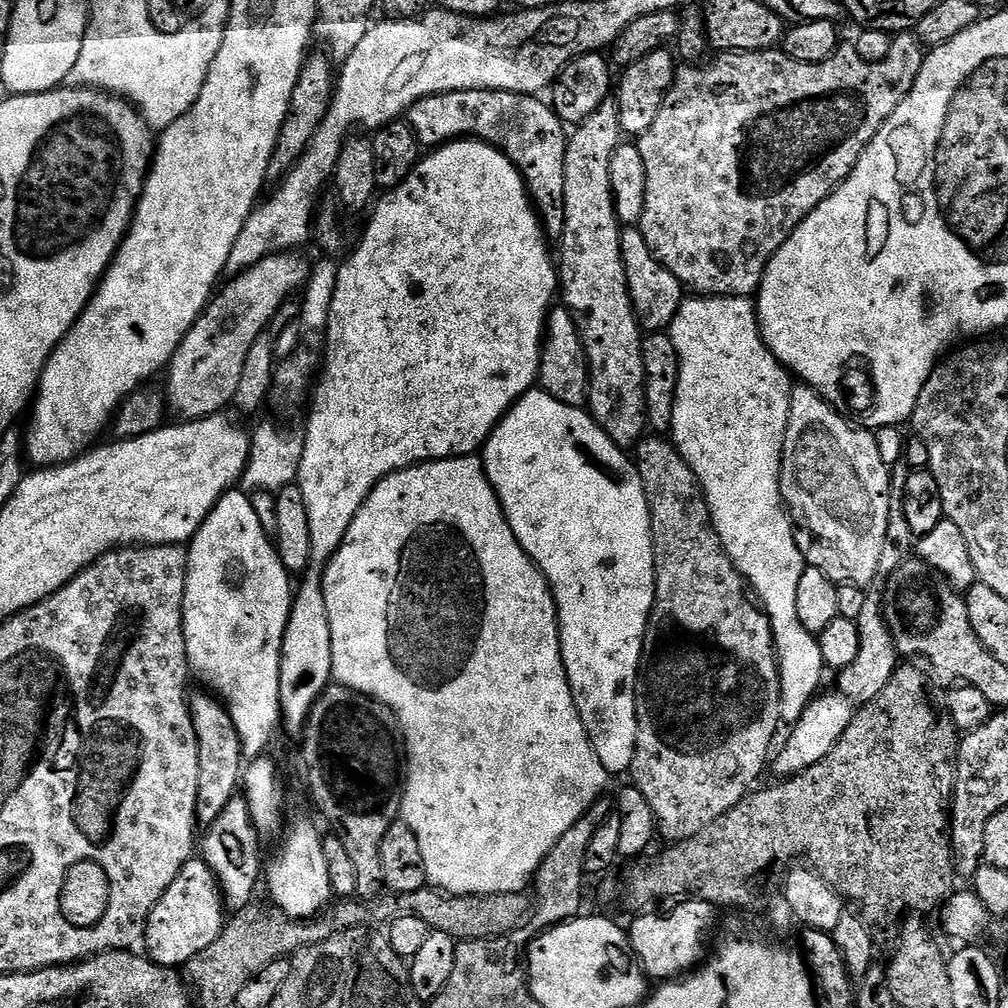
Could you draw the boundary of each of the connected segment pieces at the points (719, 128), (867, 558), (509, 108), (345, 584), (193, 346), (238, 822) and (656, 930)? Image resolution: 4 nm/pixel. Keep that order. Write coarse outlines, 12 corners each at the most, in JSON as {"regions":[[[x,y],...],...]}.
{"regions":[[[926,52],[680,66],[638,138],[646,246],[747,296]],[[796,386],[780,493],[809,568],[868,586],[892,473]],[[522,92],[419,100],[425,149],[471,138],[520,171],[545,237],[564,229],[569,133]],[[479,455],[379,480],[332,679],[404,734],[431,887],[524,892],[605,795]],[[295,251],[233,275],[182,338],[168,406],[225,411],[250,346],[308,283]],[[247,799],[232,800],[202,840],[202,859],[235,914],[262,884]],[[682,900],[627,929],[645,977],[671,982],[705,959],[718,915]]]}

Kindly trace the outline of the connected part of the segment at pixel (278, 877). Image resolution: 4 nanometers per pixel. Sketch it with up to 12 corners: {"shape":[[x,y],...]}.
{"shape":[[308,820],[283,833],[267,865],[275,907],[294,920],[334,900],[322,832]]}

